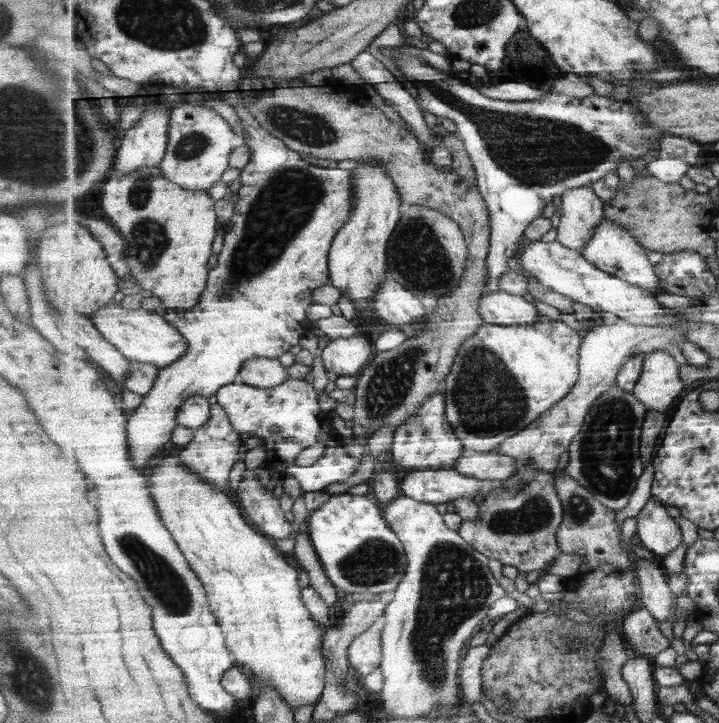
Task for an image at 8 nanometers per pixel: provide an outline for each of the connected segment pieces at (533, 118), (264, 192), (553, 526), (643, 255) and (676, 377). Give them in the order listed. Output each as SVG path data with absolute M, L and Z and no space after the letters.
M391 46L392 56L389 56L393 62L398 67L395 72L399 76L399 79L414 87L417 90L417 95L419 97L419 104L429 112L429 118L433 121L436 121L440 117L450 118L458 126L457 135L463 139L465 148L469 153L469 156L472 158L474 169L476 172L476 184L479 187L479 190L484 196L487 208L490 211L490 222L491 222L491 232L490 232L490 251L487 255L488 265L488 277L486 280L486 289L484 290L484 296L491 294L500 290L500 278L506 272L509 272L512 268L510 265L510 260L515 256L515 253L520 248L520 244L525 237L527 228L531 224L535 223L535 220L538 220L545 210L545 206L551 203L551 200L555 196L562 196L566 194L570 188L581 188L582 186L591 186L593 182L605 178L609 172L615 172L617 166L623 164L624 162L633 162L635 158L641 158L653 150L659 150L660 148L660 138L662 138L662 129L656 127L647 117L646 114L634 104L634 100L627 101L618 101L617 99L610 99L606 96L600 96L599 94L592 93L588 97L583 98L573 98L573 96L565 96L565 94L559 94L559 92L550 92L549 95L543 97L539 100L530 100L530 101L515 101L509 102L506 100L497 100L495 98L489 98L485 94L479 92L479 90L470 84L461 80L461 77L453 77L449 73L443 72L443 70L437 70L433 68L430 64L427 64L419 58L418 56L411 56L410 54L404 54L398 50L399 46Z
M224 91L205 96L221 98L237 111L245 132L244 142L251 151L251 160L239 175L242 185L237 191L238 199L231 222L224 226L224 247L218 254L216 266L210 270L206 291L197 306L189 310L171 308L164 315L186 336L190 348L181 360L159 371L151 392L144 396L141 406L134 410L127 421L131 461L135 469L146 476L152 462L157 461L161 453L172 449L172 436L181 404L197 394L205 398L216 396L220 388L238 381L242 365L248 360L278 359L299 344L301 336L305 334L301 320L309 318L309 308L313 306L313 290L330 284L328 256L335 235L343 229L354 210L355 168L316 166L314 161L289 148L283 140L263 128L248 109L240 92Z
M523 464L517 470L513 479L503 482L503 487L499 491L493 491L489 497L484 498L480 505L479 516L475 520L464 521L458 531L471 546L478 549L478 552L499 561L503 566L515 566L525 573L533 571L544 573L563 554L557 534L566 508L563 508L561 498L558 496L553 473L537 471Z
M603 220L598 231L592 236L590 243L582 253L597 268L603 269L621 280L630 282L633 286L638 286L643 290L656 294L662 292L663 288L660 285L660 276L655 270L655 265L648 256L648 251L642 244L639 244L639 241L629 230L625 229L624 224Z
M666 350L657 351L644 356L644 367L641 378L633 390L648 409L667 411L679 394L683 392L681 376L682 365Z

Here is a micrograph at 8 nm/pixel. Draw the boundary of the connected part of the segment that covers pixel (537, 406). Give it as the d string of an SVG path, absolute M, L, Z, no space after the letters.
M547 316L531 326L499 326L485 323L463 343L454 368L445 380L446 416L467 452L497 452L501 444L528 428L566 398L580 379L580 348L584 338L565 322Z

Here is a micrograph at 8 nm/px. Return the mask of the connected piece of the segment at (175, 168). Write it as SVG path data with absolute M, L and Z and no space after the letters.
M183 103L174 107L170 116L169 146L167 154L160 164L162 175L166 176L171 182L182 186L185 190L210 190L221 180L221 176L229 170L230 156L236 149L233 146L235 134L237 133L228 120L205 104L193 106Z

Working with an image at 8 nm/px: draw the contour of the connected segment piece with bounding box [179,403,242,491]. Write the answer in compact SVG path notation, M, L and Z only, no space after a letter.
M215 403L212 405L211 419L205 427L195 431L195 438L183 451L179 452L179 459L181 459L183 467L187 466L189 471L202 476L207 483L217 487L219 491L223 491L229 487L229 474L231 474L233 466L237 464L241 444L239 433L231 425L226 408Z

